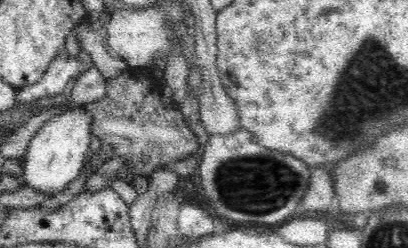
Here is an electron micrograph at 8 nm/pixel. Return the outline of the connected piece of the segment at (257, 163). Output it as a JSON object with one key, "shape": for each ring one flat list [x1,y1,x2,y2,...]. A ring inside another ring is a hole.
{"shape":[[239,129,227,136,211,136,205,145,200,169,200,183,219,217,271,225,304,211,300,203,311,177,308,166,293,155,255,142,247,129]]}

